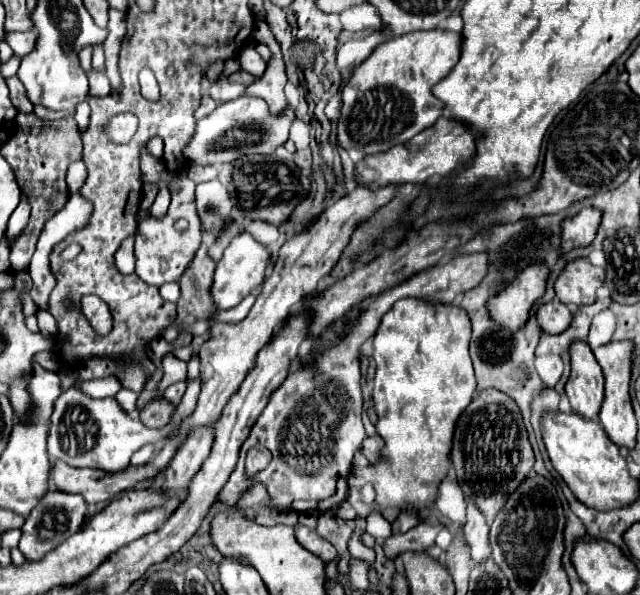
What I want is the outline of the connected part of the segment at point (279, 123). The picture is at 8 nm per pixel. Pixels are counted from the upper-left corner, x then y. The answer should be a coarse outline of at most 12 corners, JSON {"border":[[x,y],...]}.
{"border":[[242,96],[202,118],[184,150],[190,164],[272,154],[294,108],[272,114]]}

